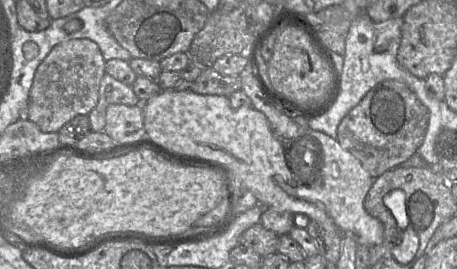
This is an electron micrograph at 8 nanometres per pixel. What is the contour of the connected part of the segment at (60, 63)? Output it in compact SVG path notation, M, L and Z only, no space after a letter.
M70 39L56 45L36 70L25 117L35 123L43 132L57 132L78 115L88 115L97 105L99 88L106 74L106 61L99 46L90 39Z

